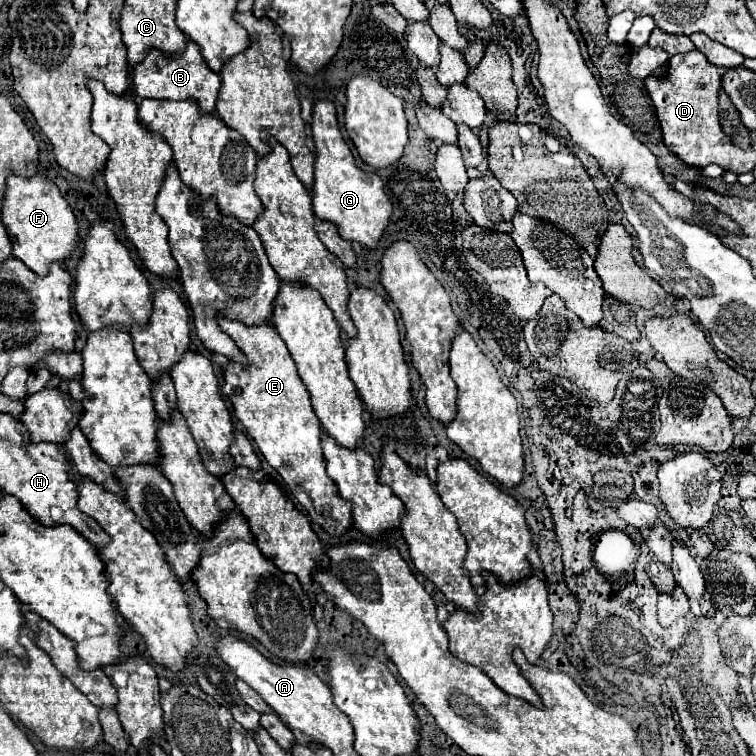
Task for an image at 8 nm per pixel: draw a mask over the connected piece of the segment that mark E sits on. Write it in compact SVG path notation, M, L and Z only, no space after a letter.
M217 317L217 323L249 359L247 367L237 363L229 363L225 367L223 393L231 401L235 417L243 423L247 435L257 443L265 461L281 475L307 515L331 537L341 537L353 525L351 503L341 499L335 483L325 473L321 449L323 431L315 411L311 409L309 391L303 385L285 343L273 325L247 327L223 317Z

